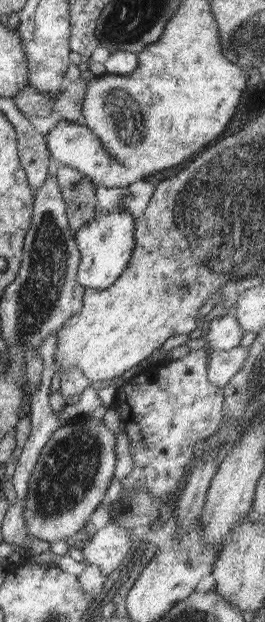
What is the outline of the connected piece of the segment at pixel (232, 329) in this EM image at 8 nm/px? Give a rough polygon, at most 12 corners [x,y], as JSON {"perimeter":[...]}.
{"perimeter":[[234,313],[210,321],[206,347],[232,350],[245,333]]}

